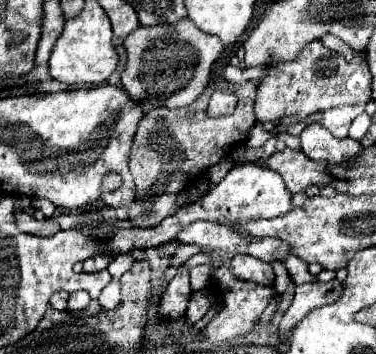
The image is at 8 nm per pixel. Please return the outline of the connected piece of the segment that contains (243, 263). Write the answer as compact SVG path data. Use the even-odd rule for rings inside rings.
M235 256L229 264L229 270L241 280L249 280L261 286L273 286L275 282L273 268L267 262L253 256Z

